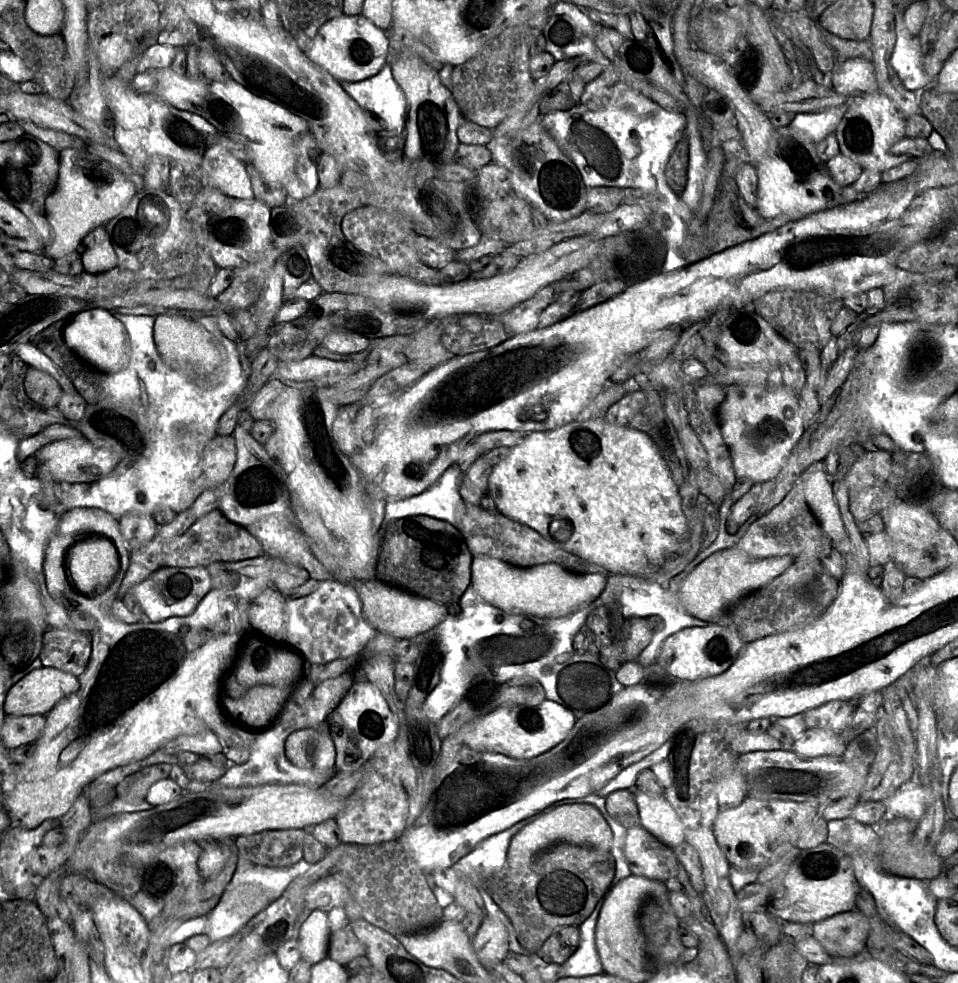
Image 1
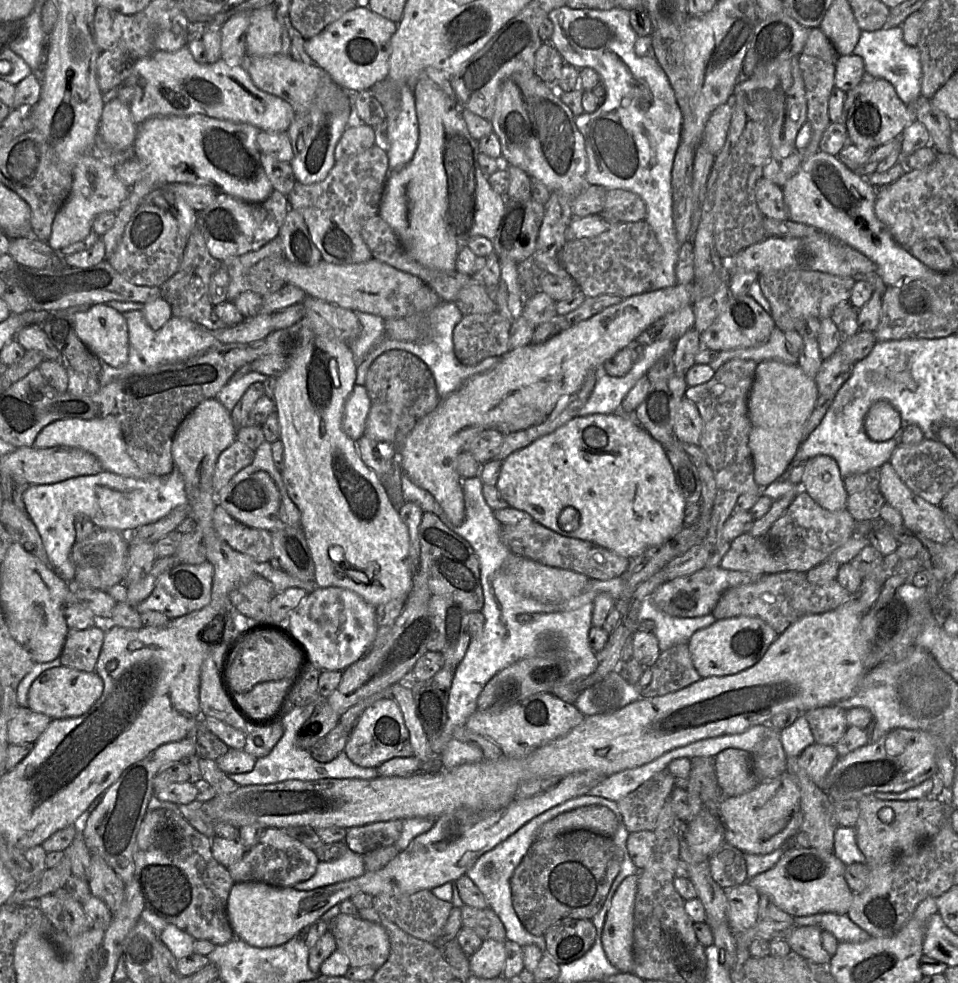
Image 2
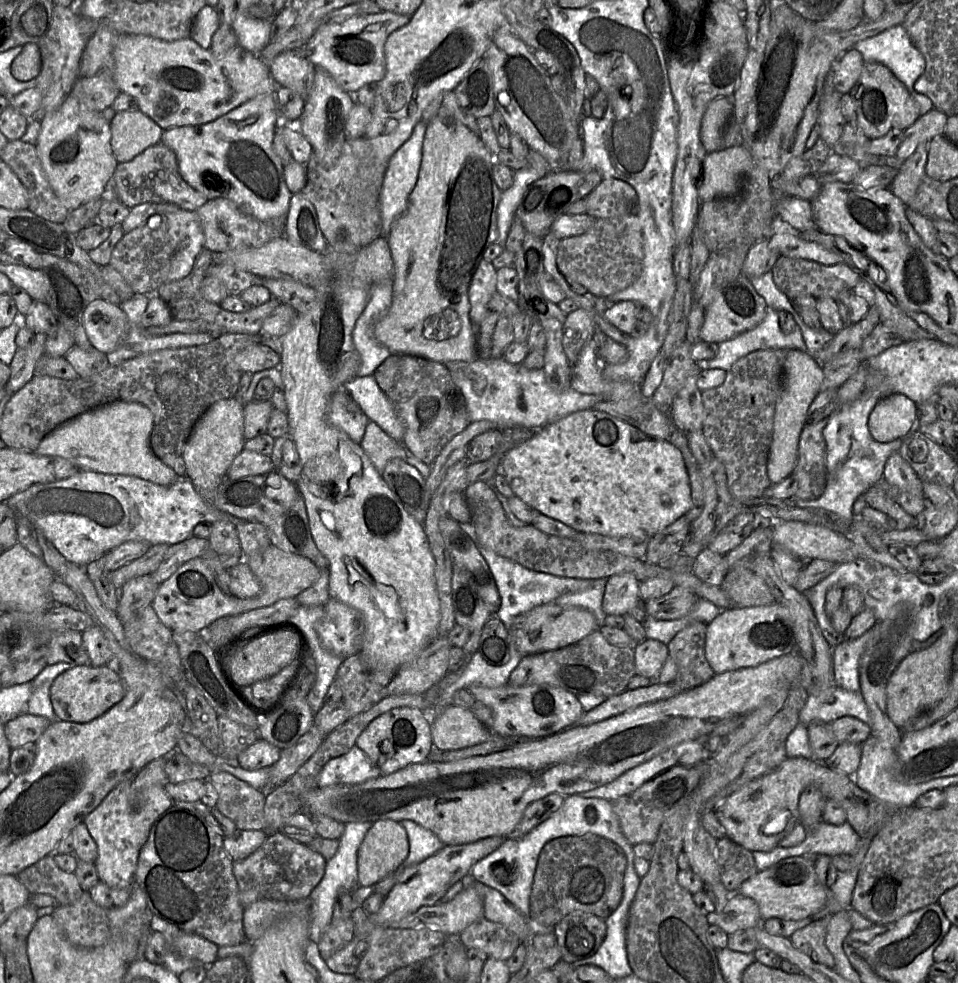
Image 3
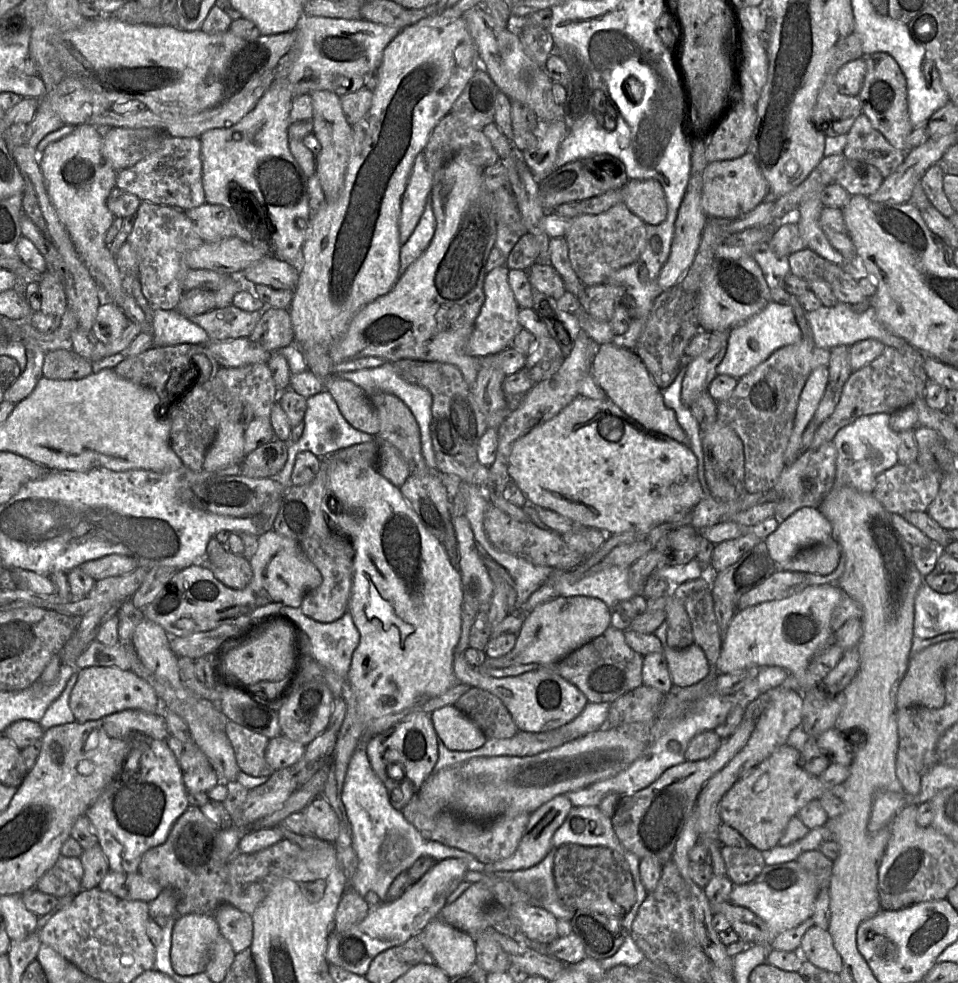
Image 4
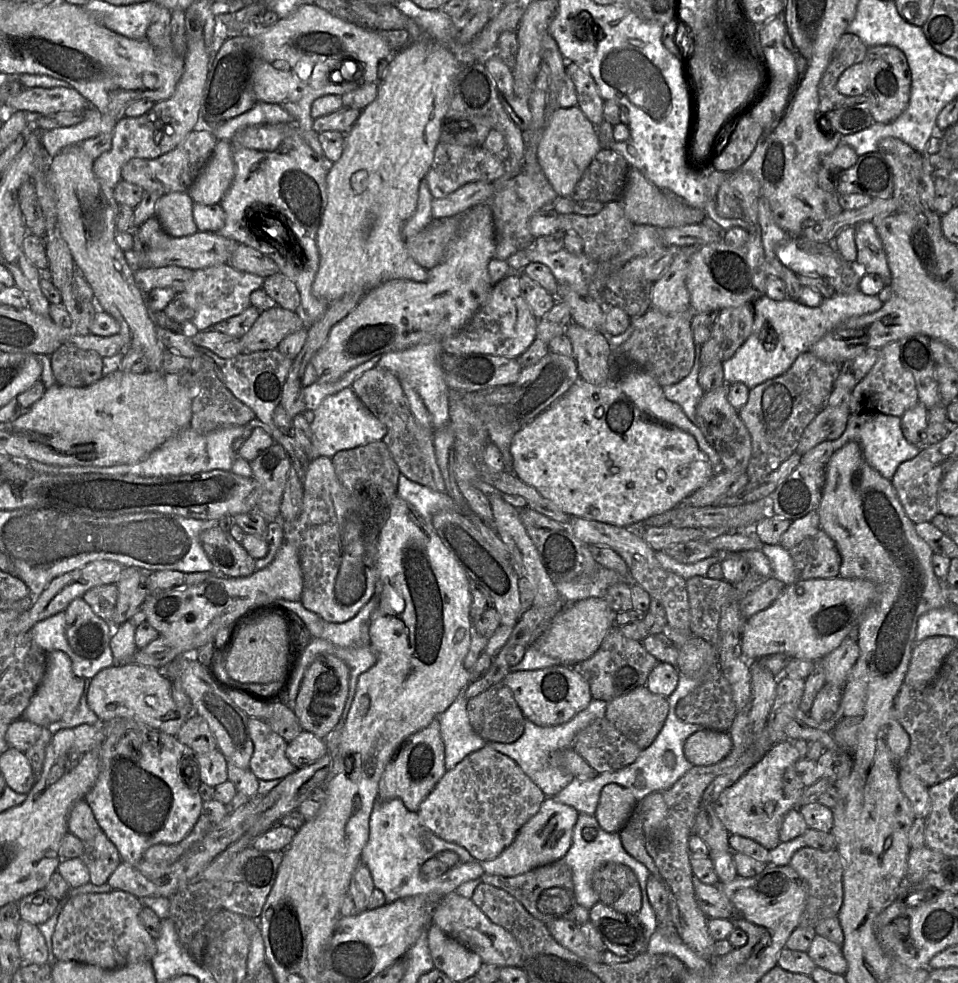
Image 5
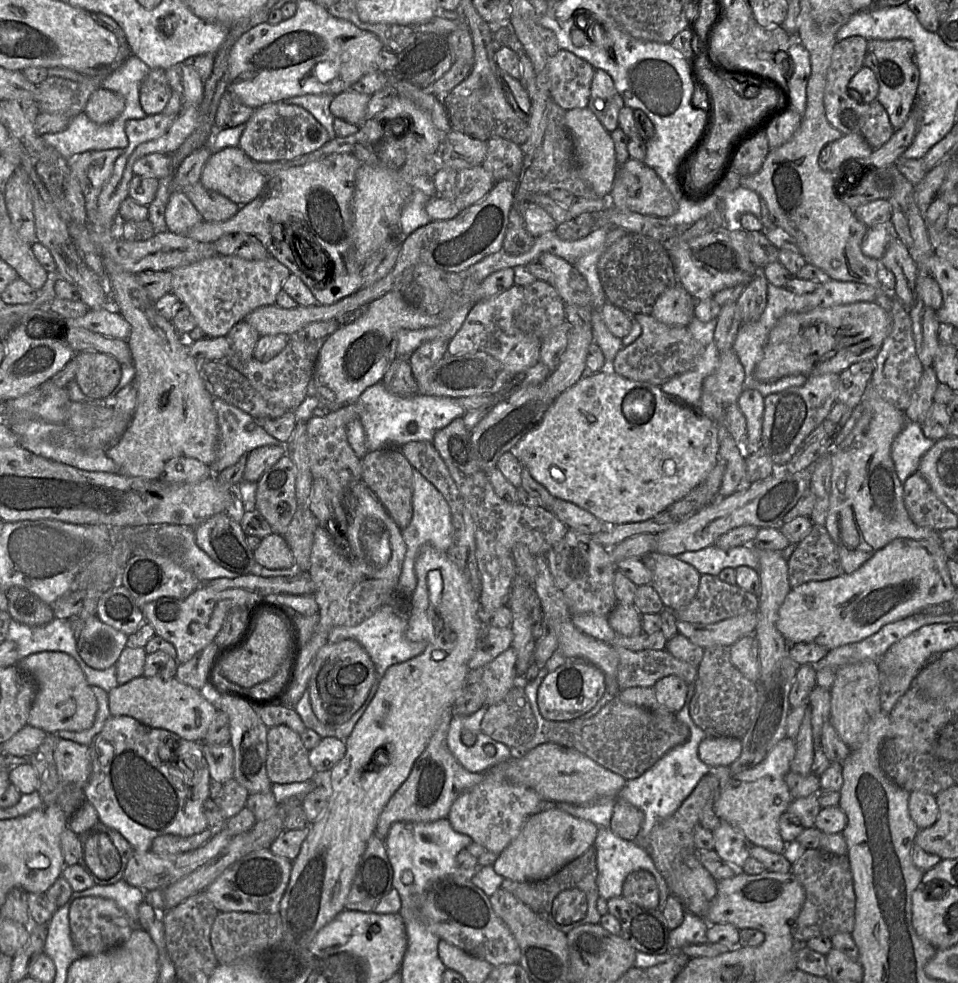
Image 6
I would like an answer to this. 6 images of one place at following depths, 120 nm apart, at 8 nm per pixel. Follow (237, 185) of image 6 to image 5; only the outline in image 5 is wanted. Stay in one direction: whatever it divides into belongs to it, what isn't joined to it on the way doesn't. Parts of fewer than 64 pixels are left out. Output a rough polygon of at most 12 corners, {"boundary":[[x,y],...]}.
{"boundary":[[233,141],[217,142],[188,190],[220,203],[234,179]]}

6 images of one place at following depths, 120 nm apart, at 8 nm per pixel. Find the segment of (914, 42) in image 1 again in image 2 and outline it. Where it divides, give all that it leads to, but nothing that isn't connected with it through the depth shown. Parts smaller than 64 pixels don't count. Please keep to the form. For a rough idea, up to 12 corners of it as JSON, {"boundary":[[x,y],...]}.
{"boundary":[[901,26],[862,31],[852,54],[905,104],[922,95],[920,52]]}

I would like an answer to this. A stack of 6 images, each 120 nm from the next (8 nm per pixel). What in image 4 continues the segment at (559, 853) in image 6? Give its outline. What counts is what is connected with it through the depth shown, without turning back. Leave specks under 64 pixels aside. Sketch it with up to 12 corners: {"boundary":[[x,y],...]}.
{"boundary":[[566,795],[530,814],[515,852],[484,864],[488,873],[540,863],[569,814]]}

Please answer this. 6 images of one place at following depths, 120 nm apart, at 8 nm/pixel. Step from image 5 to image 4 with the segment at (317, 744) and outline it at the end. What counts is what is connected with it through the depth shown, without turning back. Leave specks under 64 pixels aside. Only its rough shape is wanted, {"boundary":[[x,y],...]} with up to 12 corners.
{"boundary":[[284,735],[271,738],[265,759],[279,770],[295,765],[305,746]]}

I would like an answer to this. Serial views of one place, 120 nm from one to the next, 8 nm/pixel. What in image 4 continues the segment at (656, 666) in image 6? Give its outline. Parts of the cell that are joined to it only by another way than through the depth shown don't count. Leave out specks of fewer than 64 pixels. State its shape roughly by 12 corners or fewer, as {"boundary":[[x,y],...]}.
{"boundary":[[624,631],[602,635],[552,665],[593,703],[643,684],[644,656]]}

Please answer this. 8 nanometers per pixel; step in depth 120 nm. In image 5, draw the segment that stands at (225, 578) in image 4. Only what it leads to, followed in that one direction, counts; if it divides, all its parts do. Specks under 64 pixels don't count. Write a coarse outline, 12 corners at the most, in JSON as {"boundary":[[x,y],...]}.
{"boundary":[[219,525],[200,542],[220,575],[249,577],[256,560]]}

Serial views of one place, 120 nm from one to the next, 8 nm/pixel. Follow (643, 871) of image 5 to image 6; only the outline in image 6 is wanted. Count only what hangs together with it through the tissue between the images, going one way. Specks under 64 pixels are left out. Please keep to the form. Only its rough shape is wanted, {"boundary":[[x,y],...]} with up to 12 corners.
{"boundary":[[598,828],[600,898],[621,897],[626,877],[660,875],[648,853],[609,828]]}

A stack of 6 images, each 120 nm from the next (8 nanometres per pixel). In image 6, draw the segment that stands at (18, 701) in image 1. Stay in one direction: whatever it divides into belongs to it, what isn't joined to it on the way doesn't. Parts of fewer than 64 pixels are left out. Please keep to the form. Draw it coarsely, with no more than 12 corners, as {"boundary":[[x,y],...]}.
{"boundary":[[175,677],[110,690],[130,716],[201,743],[219,712],[209,692]]}

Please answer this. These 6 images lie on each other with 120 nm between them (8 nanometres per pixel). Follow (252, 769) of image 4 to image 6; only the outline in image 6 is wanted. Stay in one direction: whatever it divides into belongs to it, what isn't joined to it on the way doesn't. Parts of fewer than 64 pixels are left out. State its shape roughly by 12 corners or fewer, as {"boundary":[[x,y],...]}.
{"boundary":[[268,729],[272,783],[310,780],[316,772],[299,734]]}

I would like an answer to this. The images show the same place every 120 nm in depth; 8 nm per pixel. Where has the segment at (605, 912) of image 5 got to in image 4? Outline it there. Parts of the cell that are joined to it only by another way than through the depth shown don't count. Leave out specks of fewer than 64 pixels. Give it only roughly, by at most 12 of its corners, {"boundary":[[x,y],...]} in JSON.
{"boundary":[[577,910],[569,924],[586,958],[613,956],[628,934],[621,919]]}

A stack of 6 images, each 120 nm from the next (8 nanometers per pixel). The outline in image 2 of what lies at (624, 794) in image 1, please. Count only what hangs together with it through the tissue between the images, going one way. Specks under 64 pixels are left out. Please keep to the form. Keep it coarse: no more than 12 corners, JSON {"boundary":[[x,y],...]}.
{"boundary":[[664,769],[617,802],[630,833],[654,831],[677,785]]}

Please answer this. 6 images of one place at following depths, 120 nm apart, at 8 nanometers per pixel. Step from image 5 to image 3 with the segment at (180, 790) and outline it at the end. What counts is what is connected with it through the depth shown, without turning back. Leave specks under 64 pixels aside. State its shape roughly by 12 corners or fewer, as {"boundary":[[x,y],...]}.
{"boundary":[[118,784],[83,820],[100,882],[130,887],[164,786]]}

